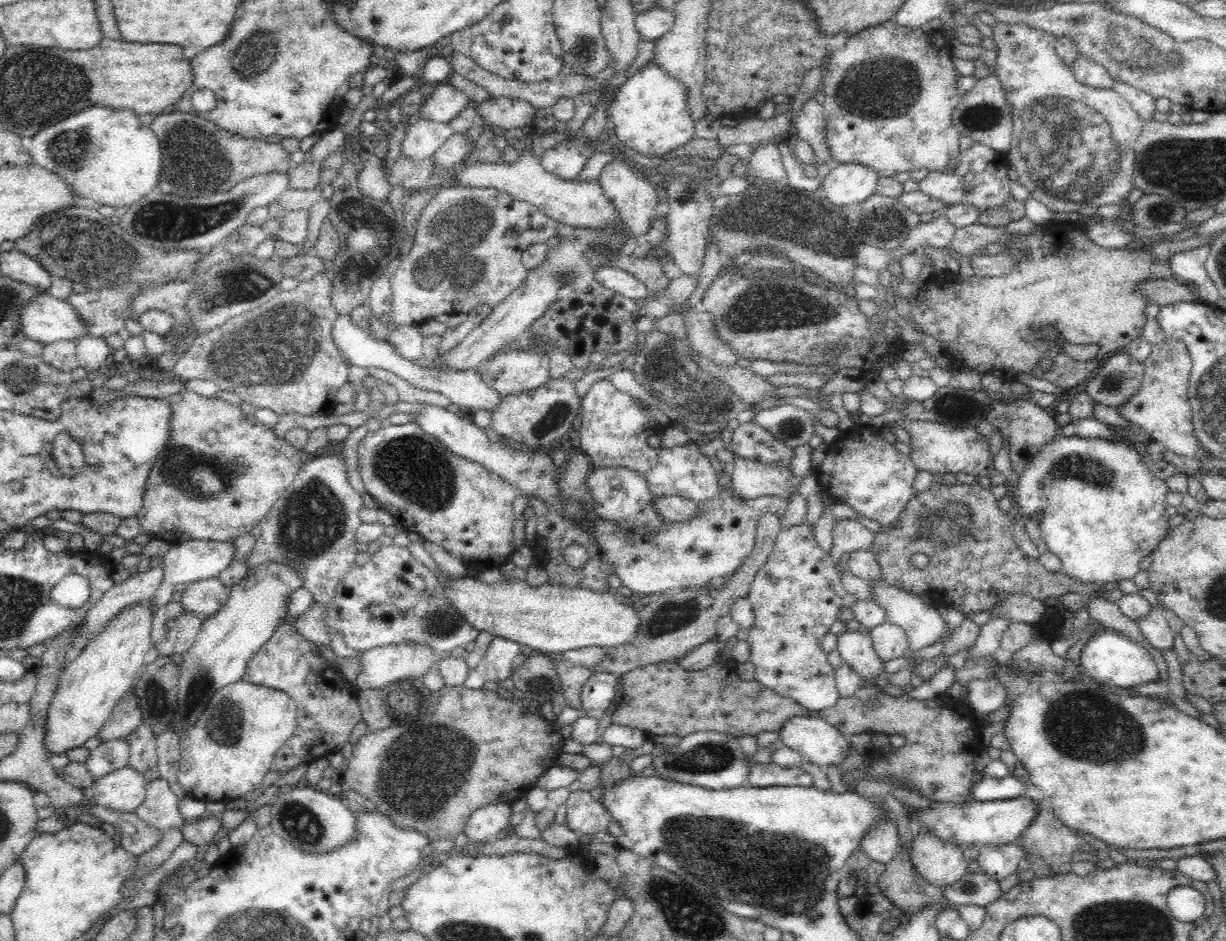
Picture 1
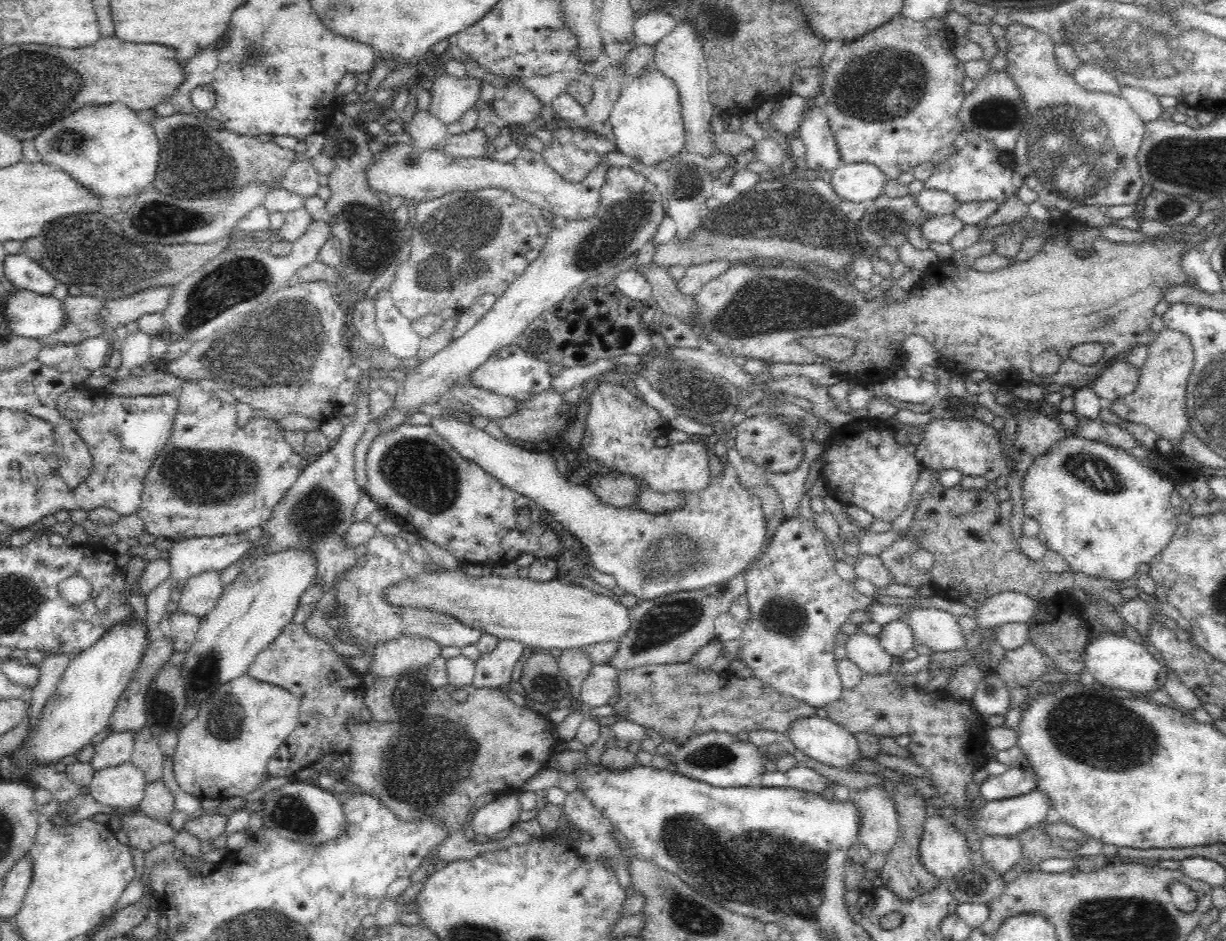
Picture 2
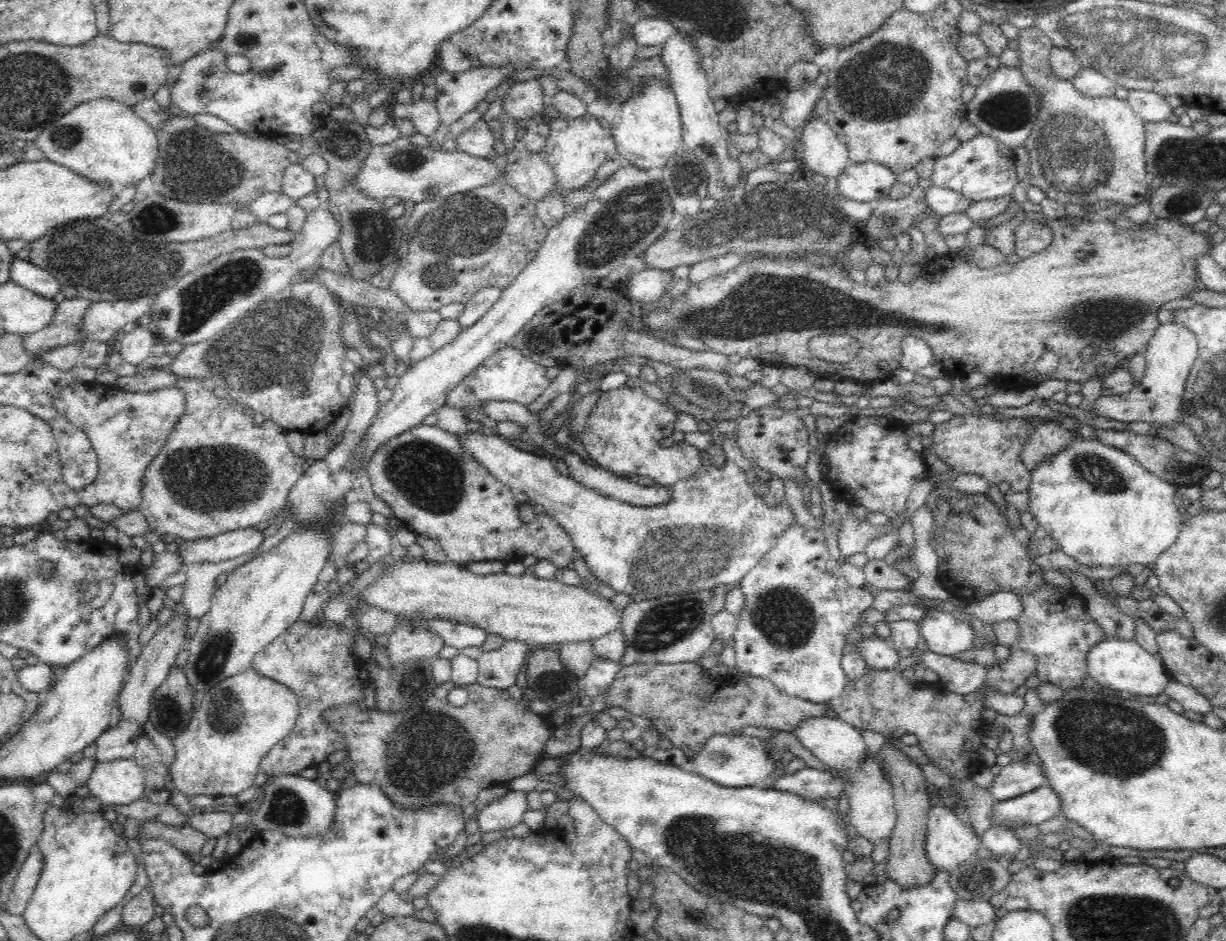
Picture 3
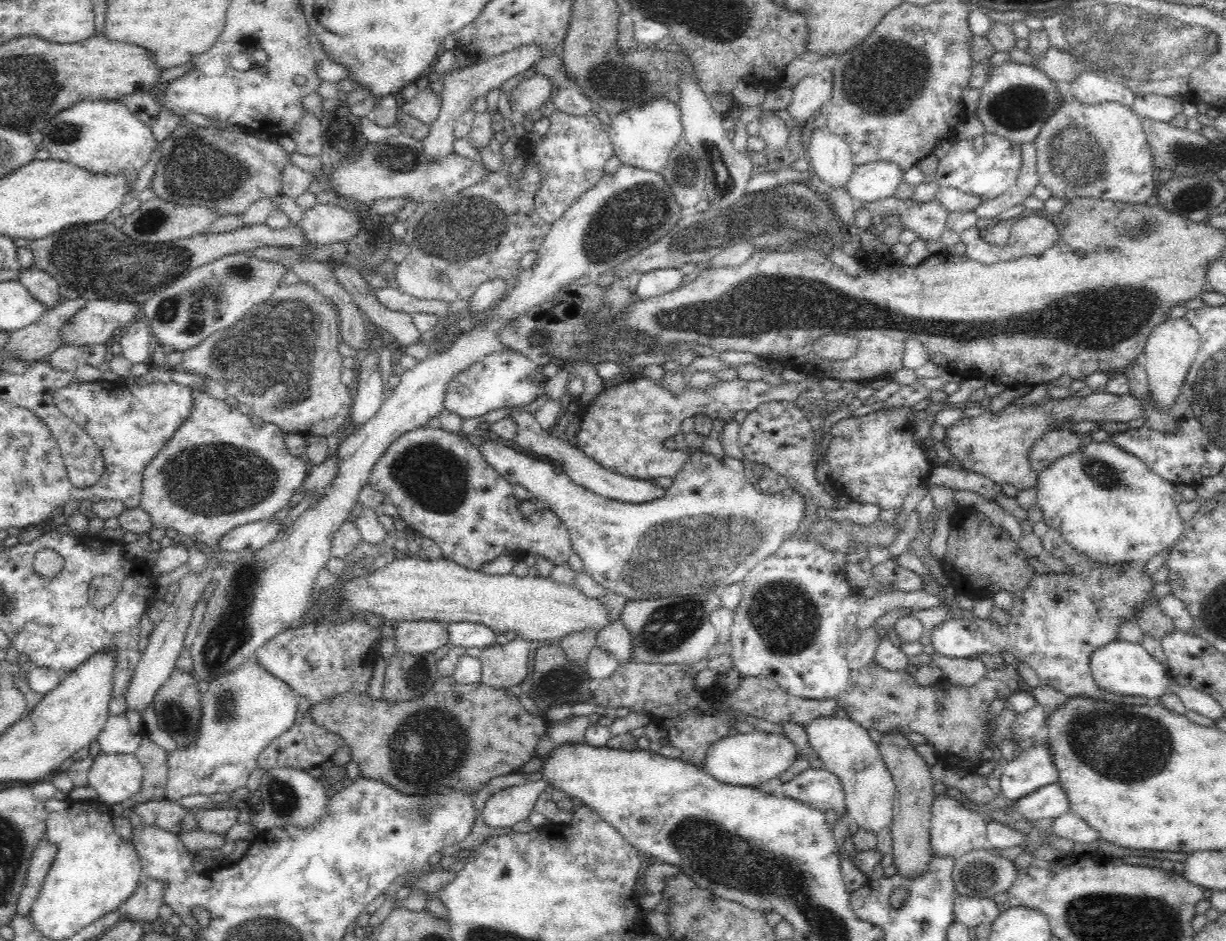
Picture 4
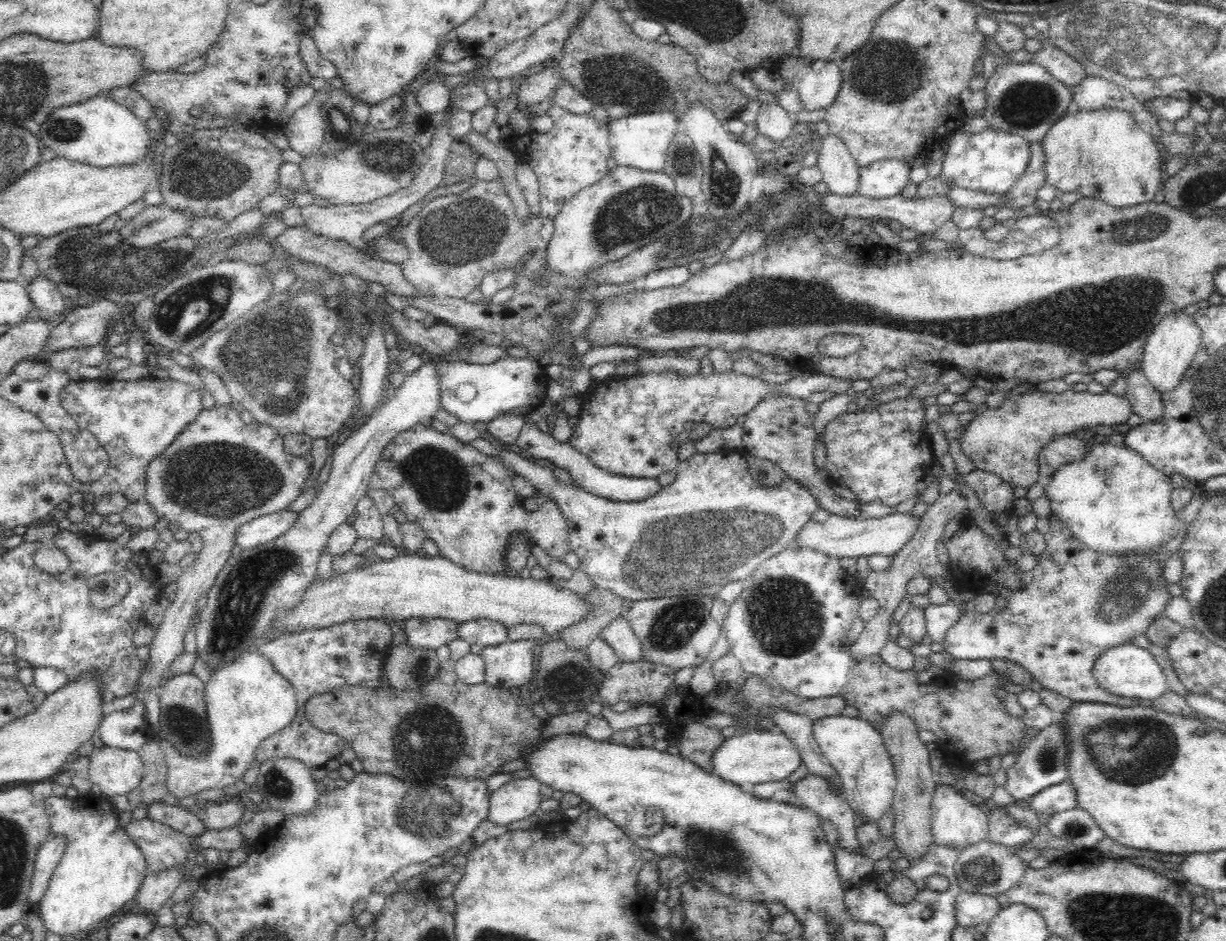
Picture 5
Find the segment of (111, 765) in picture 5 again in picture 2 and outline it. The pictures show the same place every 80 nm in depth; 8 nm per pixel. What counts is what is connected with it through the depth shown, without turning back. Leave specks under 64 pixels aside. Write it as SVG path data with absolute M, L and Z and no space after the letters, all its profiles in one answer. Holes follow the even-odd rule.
M128 761L96 771L89 784L89 794L100 804L127 809L140 804L147 783L144 773Z

